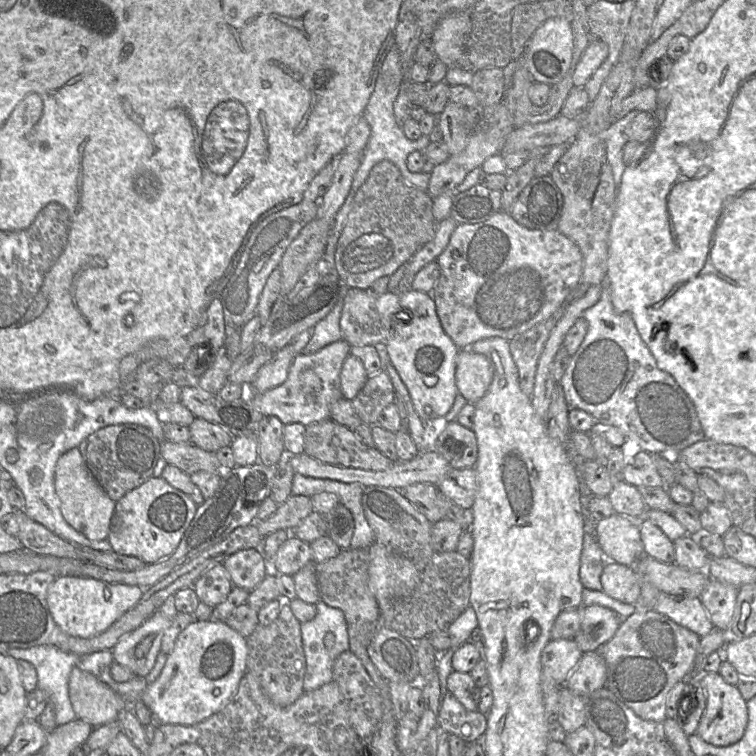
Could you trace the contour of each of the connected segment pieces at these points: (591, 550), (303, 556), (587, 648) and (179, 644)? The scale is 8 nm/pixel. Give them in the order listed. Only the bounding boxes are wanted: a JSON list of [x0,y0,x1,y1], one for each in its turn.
[[580,533,606,591],[269,535,312,576],[574,605,622,653],[141,621,248,725]]

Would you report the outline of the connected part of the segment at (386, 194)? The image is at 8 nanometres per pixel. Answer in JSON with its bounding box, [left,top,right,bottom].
[335,162,438,289]

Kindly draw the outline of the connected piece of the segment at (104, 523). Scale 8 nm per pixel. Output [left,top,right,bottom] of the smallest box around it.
[55,448,115,541]

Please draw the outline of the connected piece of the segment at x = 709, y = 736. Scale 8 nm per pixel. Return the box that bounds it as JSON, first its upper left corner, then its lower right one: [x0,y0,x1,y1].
[696,672,748,746]

